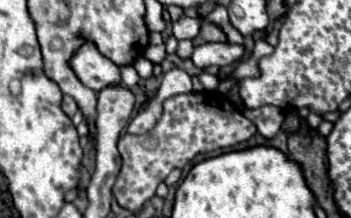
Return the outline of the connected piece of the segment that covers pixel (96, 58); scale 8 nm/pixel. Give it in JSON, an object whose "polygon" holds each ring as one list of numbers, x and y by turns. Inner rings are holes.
{"polygon":[[85,41,69,59,71,69,79,77,83,85,87,85,93,91,101,91,107,85,119,83,119,67,111,63,107,57,99,53,95,43]]}

